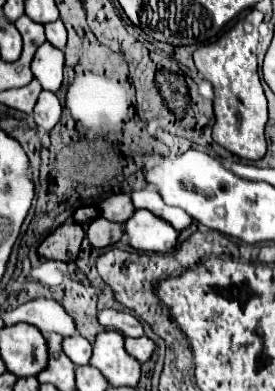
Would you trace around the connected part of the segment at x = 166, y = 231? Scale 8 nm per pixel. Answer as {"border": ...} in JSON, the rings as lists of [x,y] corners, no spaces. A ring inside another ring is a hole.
{"border":[[[135,210],[133,218],[123,224],[123,230],[127,244],[141,252],[167,254],[177,246],[177,230],[147,210]]]}

